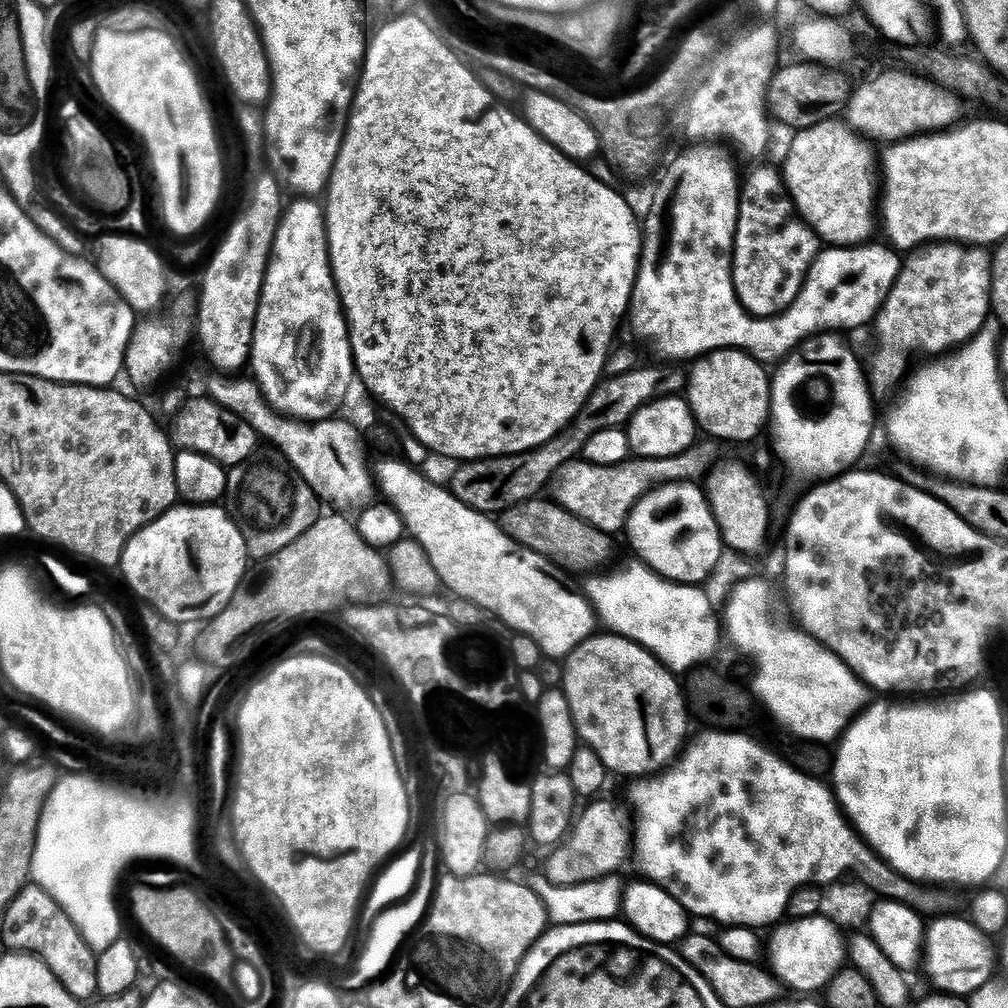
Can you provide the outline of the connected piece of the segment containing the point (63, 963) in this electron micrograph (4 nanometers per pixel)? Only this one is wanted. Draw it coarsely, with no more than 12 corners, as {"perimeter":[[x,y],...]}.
{"perimeter":[[45,889],[21,890],[5,949],[39,958],[75,1000],[99,993],[97,953]]}

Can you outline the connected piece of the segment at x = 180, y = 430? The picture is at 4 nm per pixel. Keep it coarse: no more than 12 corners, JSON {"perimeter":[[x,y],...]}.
{"perimeter":[[211,398],[180,412],[175,443],[235,470],[260,435]]}

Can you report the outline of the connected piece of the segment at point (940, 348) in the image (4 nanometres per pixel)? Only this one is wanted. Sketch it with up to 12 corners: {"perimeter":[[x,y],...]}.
{"perimeter":[[936,242],[903,261],[874,321],[877,397],[992,312],[992,256]]}

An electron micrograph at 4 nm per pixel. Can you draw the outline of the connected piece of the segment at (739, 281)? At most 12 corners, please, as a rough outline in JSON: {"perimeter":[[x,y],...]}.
{"perimeter":[[783,175],[740,196],[733,284],[754,317],[798,298],[822,251]]}

